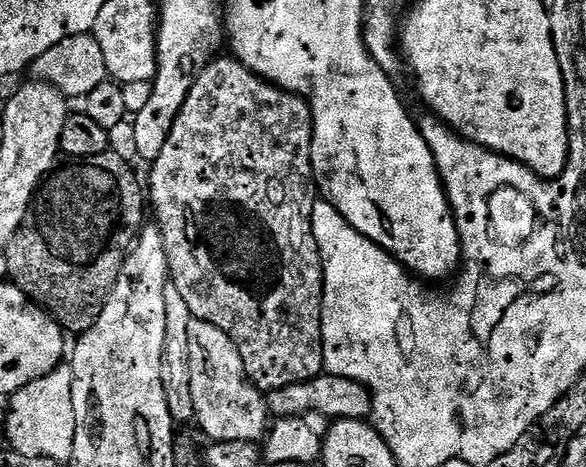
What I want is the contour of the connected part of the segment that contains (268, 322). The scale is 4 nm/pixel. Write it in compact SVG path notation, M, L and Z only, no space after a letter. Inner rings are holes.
M235 58L213 59L196 73L192 85L182 102L182 108L162 154L151 161L152 177L146 180L150 189L150 208L156 211L155 223L158 225L164 249L168 255L168 271L171 279L180 284L197 288L204 296L220 303L221 316L218 324L235 340L241 352L245 374L261 390L268 388L288 388L299 380L305 382L321 375L324 367L324 339L322 338L322 302L324 301L324 259L320 257L318 242L312 229L312 211L318 199L316 188L312 185L312 107L303 96L286 92L275 84L251 72L247 66Z

